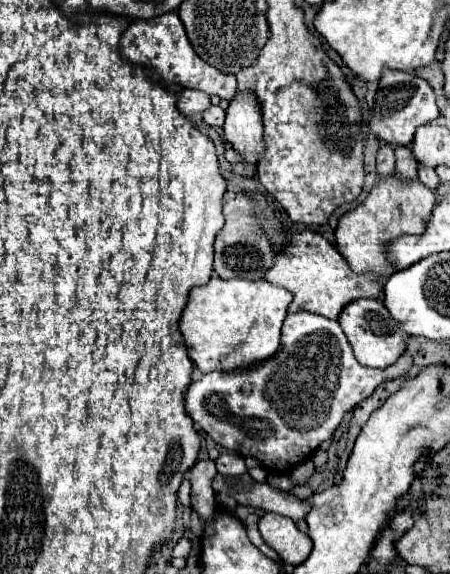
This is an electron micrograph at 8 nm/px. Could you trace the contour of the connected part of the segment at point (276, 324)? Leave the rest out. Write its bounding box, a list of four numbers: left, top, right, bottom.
[179,274,291,372]

